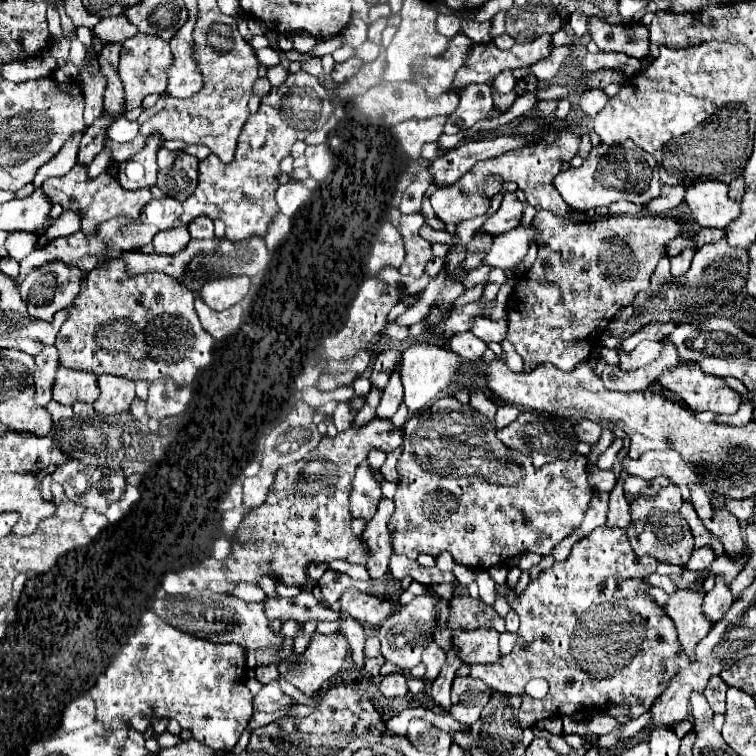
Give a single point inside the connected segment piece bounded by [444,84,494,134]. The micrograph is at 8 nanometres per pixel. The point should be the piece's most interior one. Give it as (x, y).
(475, 101)

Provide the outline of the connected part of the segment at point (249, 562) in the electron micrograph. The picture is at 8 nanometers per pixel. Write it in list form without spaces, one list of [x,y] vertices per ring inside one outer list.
[[[374,418],[372,422],[368,422],[362,428],[348,428],[344,432],[344,436],[324,436],[318,444],[318,448],[314,448],[310,454],[306,454],[300,462],[294,462],[286,468],[282,468],[276,474],[274,480],[274,488],[268,494],[268,500],[258,506],[252,508],[244,520],[240,522],[236,536],[232,538],[232,552],[234,556],[228,560],[214,560],[214,558],[206,558],[200,564],[188,566],[180,572],[170,572],[164,576],[164,590],[170,596],[176,594],[188,594],[192,590],[204,590],[210,588],[212,592],[218,594],[230,594],[234,590],[234,586],[238,582],[256,582],[260,574],[268,574],[272,576],[276,582],[282,582],[286,586],[302,586],[306,582],[306,566],[310,562],[332,562],[336,558],[344,558],[352,564],[366,564],[366,546],[360,542],[360,538],[356,538],[356,534],[350,528],[352,522],[352,514],[348,508],[348,496],[352,490],[352,476],[356,466],[366,460],[368,452],[372,448],[382,450],[382,452],[390,452],[402,446],[402,430],[396,428],[390,420],[380,420]]]

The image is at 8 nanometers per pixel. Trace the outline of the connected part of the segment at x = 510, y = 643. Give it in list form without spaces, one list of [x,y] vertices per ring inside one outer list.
[[[504,632],[500,634],[500,654],[508,654],[512,652],[517,640],[517,634],[510,634],[510,632]]]

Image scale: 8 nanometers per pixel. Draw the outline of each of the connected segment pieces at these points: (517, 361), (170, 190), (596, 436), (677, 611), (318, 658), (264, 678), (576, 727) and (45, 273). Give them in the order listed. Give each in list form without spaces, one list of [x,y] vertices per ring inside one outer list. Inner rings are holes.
[[[508,340],[501,343],[502,349],[506,353],[506,364],[513,372],[523,371],[523,360],[521,356],[516,353],[515,348]]]
[[[178,154],[170,168],[158,172],[158,188],[176,200],[184,200],[194,192],[198,184],[198,158],[188,154]]]
[[[582,420],[578,422],[576,426],[576,434],[582,442],[588,442],[588,444],[596,444],[600,440],[600,432],[602,432],[602,426],[592,422],[592,420]]]
[[[676,590],[668,596],[664,612],[672,618],[680,644],[690,660],[694,660],[696,644],[710,632],[712,622],[702,614],[704,594],[696,590]]]
[[[340,632],[334,634],[314,634],[310,646],[306,652],[298,658],[304,658],[304,680],[294,682],[298,688],[306,694],[312,696],[324,680],[332,678],[344,664],[348,656],[348,642]]]
[[[260,666],[260,668],[256,668],[256,678],[258,678],[260,684],[268,684],[272,680],[278,680],[278,676],[280,676],[280,672],[278,672],[276,666]]]
[[[597,714],[593,717],[589,717],[586,722],[577,723],[574,720],[571,721],[569,715],[564,717],[564,729],[562,733],[579,734],[585,737],[587,734],[596,734],[598,737],[604,734],[610,734],[614,730],[619,730],[621,724],[614,718]]]
[[[50,262],[34,270],[20,286],[28,314],[40,320],[52,320],[60,308],[70,308],[78,296],[84,272],[62,262]]]

